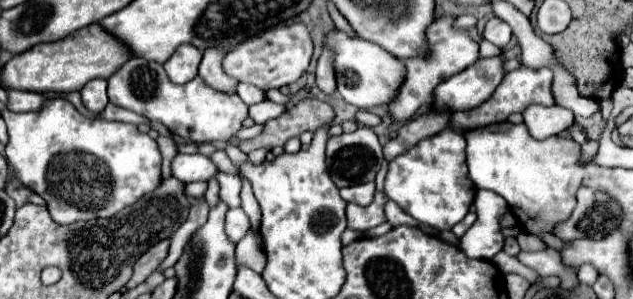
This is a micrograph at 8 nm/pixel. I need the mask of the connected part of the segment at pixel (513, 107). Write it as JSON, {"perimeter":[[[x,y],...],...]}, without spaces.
{"perimeter":[[[522,65],[520,69],[506,73],[504,81],[500,83],[500,87],[494,91],[494,95],[488,101],[484,101],[482,105],[478,105],[470,111],[452,113],[452,129],[462,131],[462,129],[478,129],[478,127],[486,127],[492,123],[500,123],[500,121],[506,121],[508,115],[512,115],[512,113],[522,113],[532,103],[554,105],[550,83],[552,83],[550,69],[528,69]]]}

